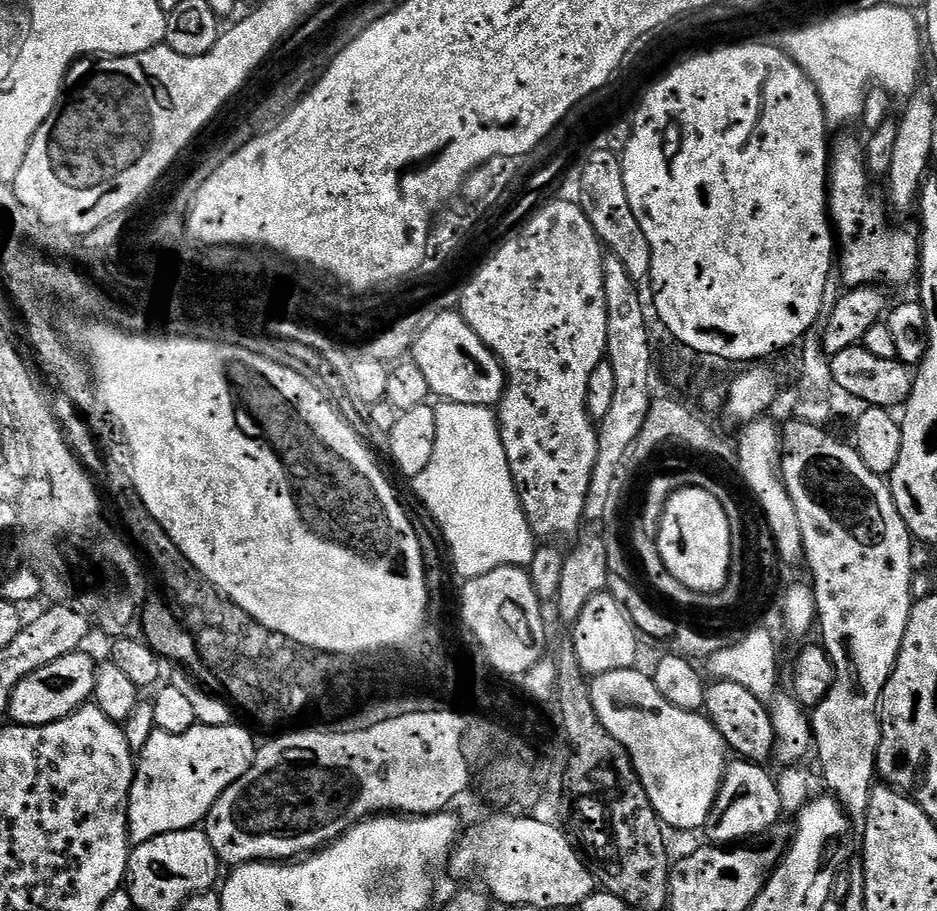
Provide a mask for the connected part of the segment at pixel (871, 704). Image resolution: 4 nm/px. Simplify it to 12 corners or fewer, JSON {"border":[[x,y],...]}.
{"border":[[782,428],[819,639],[822,783],[853,825],[914,603],[914,541],[851,443]]}

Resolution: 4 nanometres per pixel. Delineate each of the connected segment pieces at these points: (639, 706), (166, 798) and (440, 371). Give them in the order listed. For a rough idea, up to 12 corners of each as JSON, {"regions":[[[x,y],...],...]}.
{"regions":[[[639,667],[591,681],[669,829],[703,829],[726,745]],[[238,724],[139,749],[133,845],[203,825],[256,761]],[[440,310],[410,353],[432,396],[499,405],[500,360],[456,310]]]}

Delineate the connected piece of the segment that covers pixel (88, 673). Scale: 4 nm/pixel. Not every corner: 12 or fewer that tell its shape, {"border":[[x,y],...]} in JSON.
{"border":[[77,650],[23,676],[11,723],[37,728],[93,699],[97,661]]}

